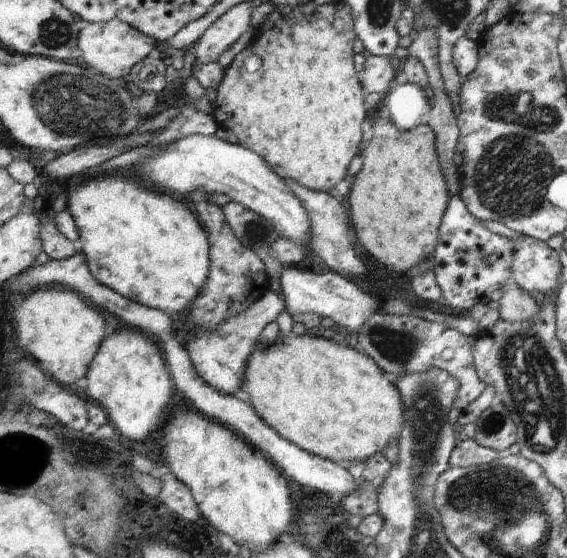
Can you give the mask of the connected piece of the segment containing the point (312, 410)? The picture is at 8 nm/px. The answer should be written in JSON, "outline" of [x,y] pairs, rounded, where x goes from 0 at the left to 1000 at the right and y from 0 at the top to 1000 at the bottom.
{"outline":[[[522,602],[497,616],[453,618],[437,656],[429,699],[444,711],[457,742],[496,781],[529,796],[533,805],[577,824],[621,830],[653,826],[663,814],[681,810],[695,792],[705,799],[718,762],[718,733],[698,685],[681,677],[677,659],[644,633],[621,620],[596,620],[575,606]]]}

